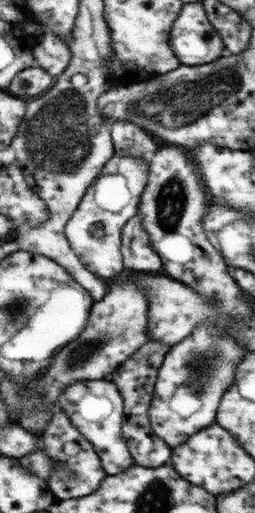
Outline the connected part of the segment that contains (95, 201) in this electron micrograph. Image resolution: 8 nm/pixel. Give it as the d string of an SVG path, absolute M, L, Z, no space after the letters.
M114 155L104 165L100 176L92 182L88 191L83 195L76 212L70 217L70 221L64 227L70 248L76 252L80 262L102 279L112 278L124 269L124 259L121 254L122 228L128 223L132 216L136 216L140 196L148 183L149 165L141 159L129 157L128 155Z

